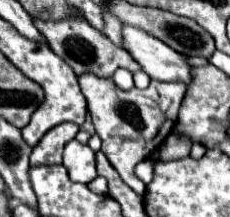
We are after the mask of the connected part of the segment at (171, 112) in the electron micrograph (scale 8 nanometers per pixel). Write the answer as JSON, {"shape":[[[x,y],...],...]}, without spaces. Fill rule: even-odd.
{"shape":[[[81,74],[79,86],[87,98],[87,106],[89,106],[91,118],[93,118],[95,132],[103,140],[101,152],[107,156],[111,166],[119,172],[121,180],[127,186],[131,186],[139,196],[143,196],[145,184],[135,176],[135,166],[139,162],[143,162],[145,158],[149,158],[169,136],[171,128],[177,122],[177,112],[185,98],[187,86],[183,86],[183,82],[151,80],[149,88],[145,88],[145,90],[133,88],[133,90],[125,92],[125,90],[119,90],[113,84],[113,80],[99,78],[95,74]],[[149,104],[169,104],[169,108],[165,112],[165,120],[161,124],[155,118],[155,106],[149,106]]]}

